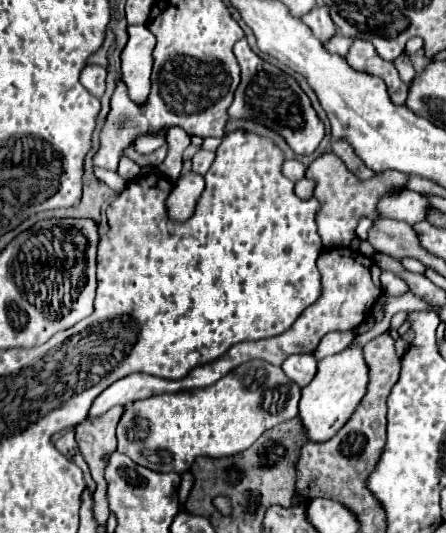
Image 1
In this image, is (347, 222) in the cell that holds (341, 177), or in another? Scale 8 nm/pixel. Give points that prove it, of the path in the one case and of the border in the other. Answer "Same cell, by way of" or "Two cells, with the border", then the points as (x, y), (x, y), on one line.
Same cell, by way of (345, 213)

